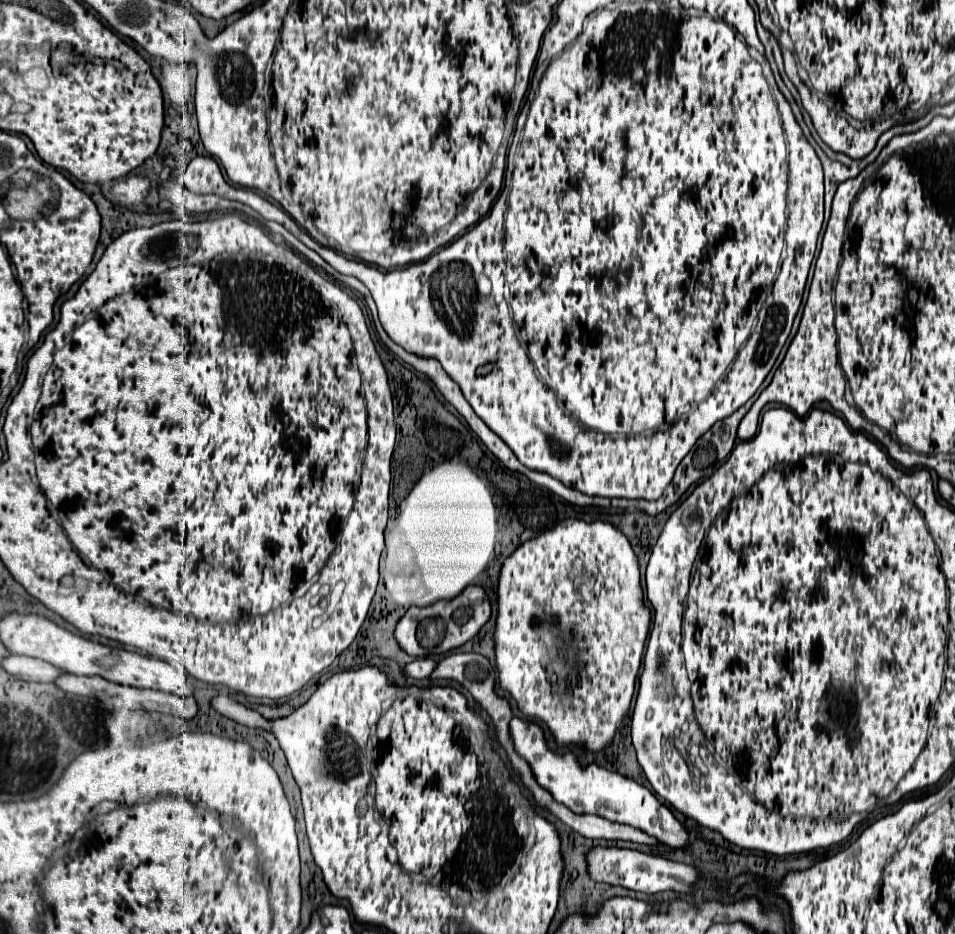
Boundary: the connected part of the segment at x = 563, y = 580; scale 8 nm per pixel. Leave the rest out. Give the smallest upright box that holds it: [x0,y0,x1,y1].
[495,518,651,752]

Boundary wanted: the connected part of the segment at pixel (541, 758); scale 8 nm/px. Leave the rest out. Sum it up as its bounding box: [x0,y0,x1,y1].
[511,718,691,848]

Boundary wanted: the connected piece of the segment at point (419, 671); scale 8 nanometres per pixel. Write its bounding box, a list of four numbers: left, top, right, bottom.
[403,658,437,680]

